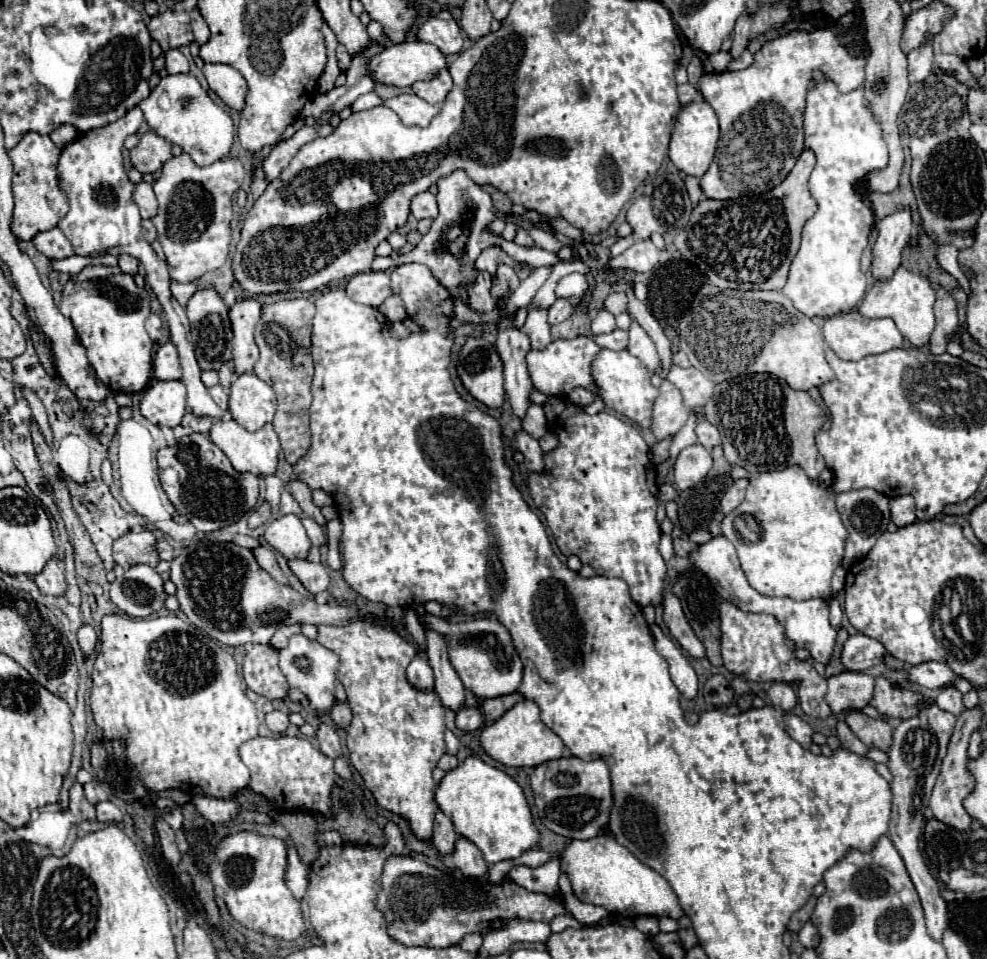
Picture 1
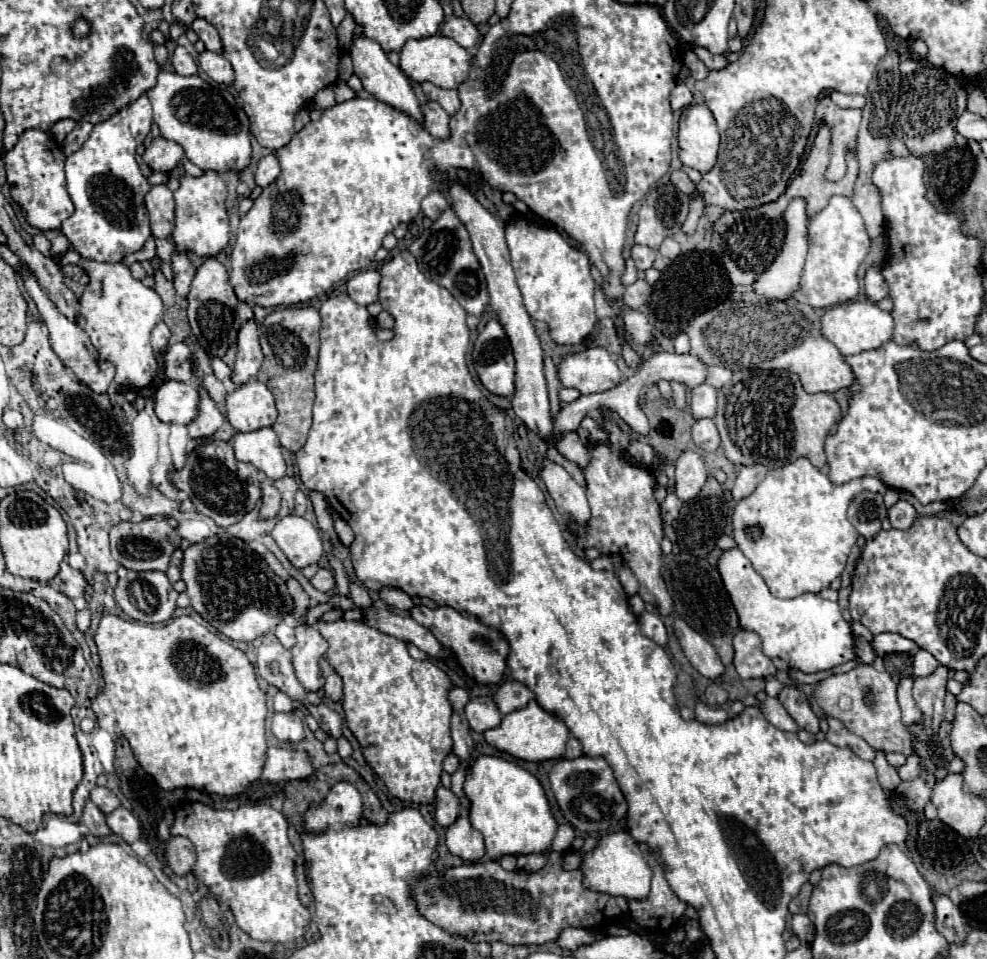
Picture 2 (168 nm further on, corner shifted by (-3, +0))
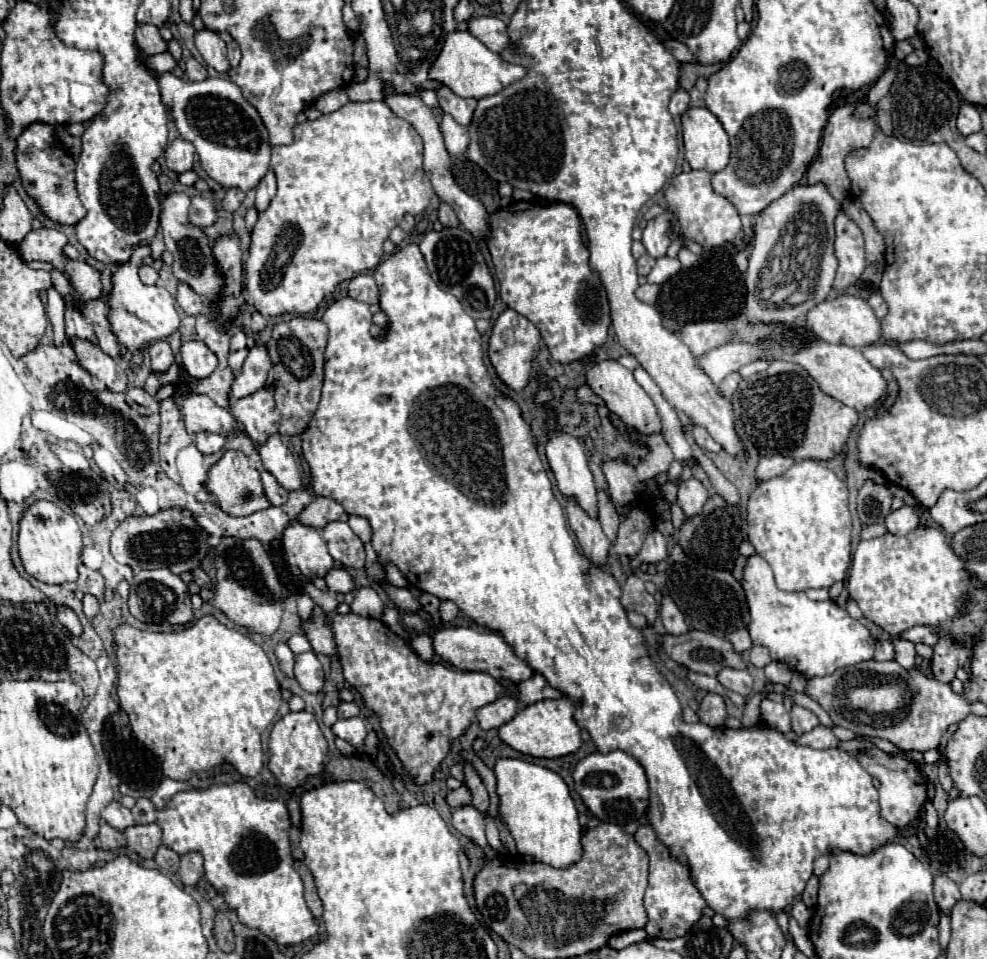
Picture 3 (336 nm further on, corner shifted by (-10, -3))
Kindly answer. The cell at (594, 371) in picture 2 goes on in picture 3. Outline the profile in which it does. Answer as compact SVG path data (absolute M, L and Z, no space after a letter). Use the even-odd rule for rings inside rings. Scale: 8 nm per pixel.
M606 359L606 361L598 361L592 369L586 371L586 385L604 399L604 403L608 405L608 409L618 415L628 427L636 427L640 433L652 435L652 433L660 433L662 425L660 425L660 417L656 411L654 401L650 399L650 395L640 387L640 383L634 379L632 371L628 371L626 367L622 367L618 361L614 359Z

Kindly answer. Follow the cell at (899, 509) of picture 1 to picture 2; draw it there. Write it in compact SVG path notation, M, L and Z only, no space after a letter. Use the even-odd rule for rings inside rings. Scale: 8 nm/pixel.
M899 500L893 508L889 508L889 522L893 528L899 528L899 530L909 528L913 524L915 516L917 516L915 508L905 500Z

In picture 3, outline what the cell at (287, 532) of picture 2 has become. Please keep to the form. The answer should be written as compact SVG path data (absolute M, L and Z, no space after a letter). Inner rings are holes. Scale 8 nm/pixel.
M300 521L290 523L282 535L282 549L288 565L298 567L306 577L324 577L332 569L332 557L320 529Z

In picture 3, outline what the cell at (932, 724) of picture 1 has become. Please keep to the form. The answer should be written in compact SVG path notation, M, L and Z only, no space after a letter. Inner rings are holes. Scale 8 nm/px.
M896 637L892 641L894 649L896 649L896 661L906 669L906 671L912 671L914 667L914 659L916 659L916 651L914 651L914 645L910 641L904 641L900 637Z

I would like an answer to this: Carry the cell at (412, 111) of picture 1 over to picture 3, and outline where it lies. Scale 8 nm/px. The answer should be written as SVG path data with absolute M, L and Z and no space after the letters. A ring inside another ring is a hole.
M444 115L442 123L440 123L440 131L444 135L444 141L446 141L446 149L450 151L450 155L462 155L468 147L468 129L460 123L456 123L452 119L452 115Z

